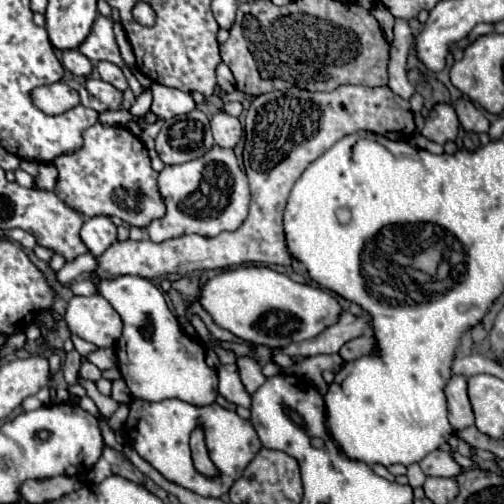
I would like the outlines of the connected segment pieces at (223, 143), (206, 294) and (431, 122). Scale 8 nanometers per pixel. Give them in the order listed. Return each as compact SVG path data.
M219 112L211 118L211 130L215 144L221 148L235 148L239 138L243 136L243 128L237 118L229 116L227 112Z
M239 266L223 270L223 274L205 282L199 302L219 328L229 330L247 342L269 344L273 348L317 336L317 332L323 332L341 314L341 306L329 292L309 284L297 284L289 276L267 266Z
M437 104L425 118L425 128L421 134L437 144L445 144L449 140L455 140L457 132L459 132L459 120L453 106Z

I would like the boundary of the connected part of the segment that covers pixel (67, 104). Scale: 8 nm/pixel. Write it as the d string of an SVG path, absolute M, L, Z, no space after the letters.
M55 82L49 86L39 86L31 92L33 104L49 116L59 116L75 106L79 106L79 94L65 82Z

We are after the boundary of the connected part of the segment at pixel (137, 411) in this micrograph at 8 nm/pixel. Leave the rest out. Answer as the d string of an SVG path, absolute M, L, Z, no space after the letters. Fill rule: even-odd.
M167 398L161 402L131 400L123 434L125 440L135 448L135 452L143 460L147 460L153 468L157 468L167 480L187 490L193 490L199 496L213 496L213 498L219 498L225 492L229 492L233 482L241 476L241 472L247 468L253 456L261 450L261 442L257 440L257 434L249 420L239 418L235 412L225 410L219 404L195 406L175 398ZM195 428L201 428L205 434L205 446L209 458L219 472L215 478L207 478L199 474L193 466L189 452L189 434Z

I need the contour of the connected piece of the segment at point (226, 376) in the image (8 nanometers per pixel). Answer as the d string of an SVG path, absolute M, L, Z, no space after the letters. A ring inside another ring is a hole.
M223 364L223 366L219 366L217 368L217 376L219 376L219 394L221 396L225 396L231 402L241 404L245 408L251 406L251 396L245 392L235 364Z

